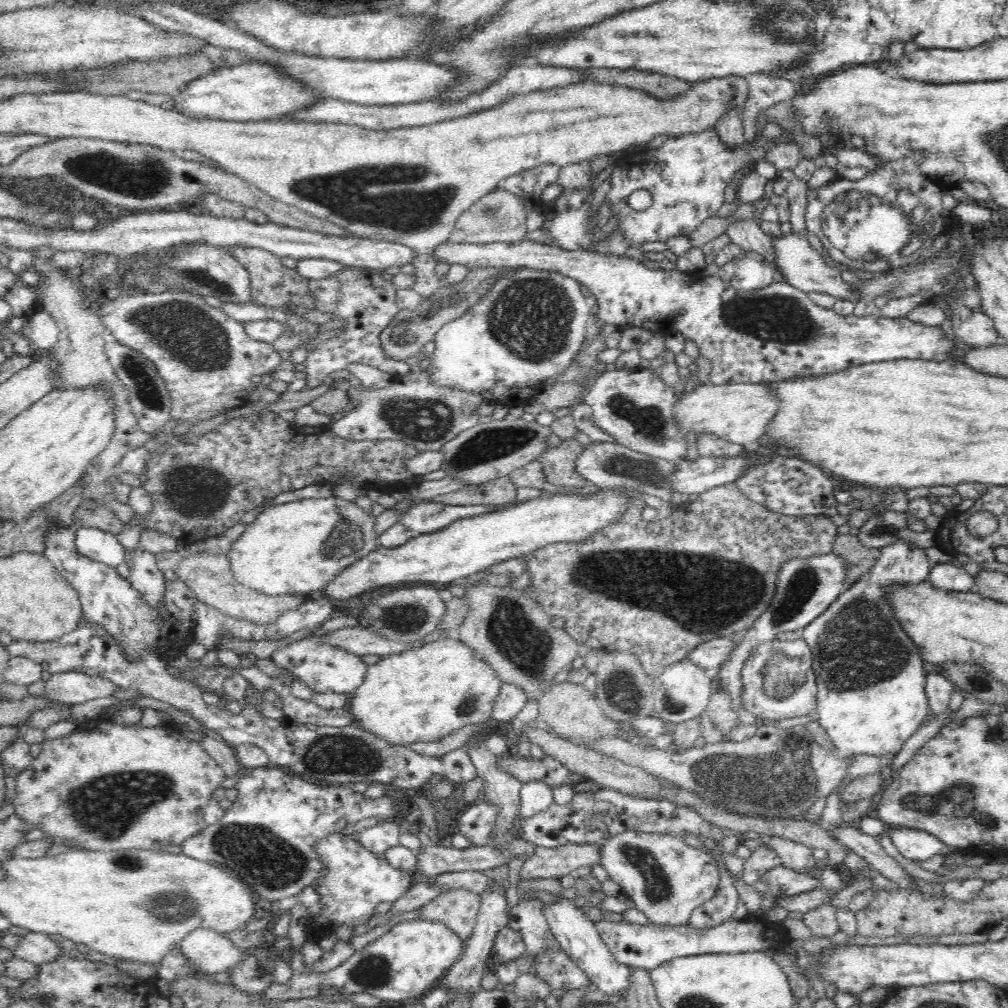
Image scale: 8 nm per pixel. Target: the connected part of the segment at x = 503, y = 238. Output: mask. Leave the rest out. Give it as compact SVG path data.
M503 187L486 194L479 202L465 210L456 221L454 230L447 241L452 243L488 244L488 243L515 243L524 241L530 233L526 228L526 209L524 202L508 192Z

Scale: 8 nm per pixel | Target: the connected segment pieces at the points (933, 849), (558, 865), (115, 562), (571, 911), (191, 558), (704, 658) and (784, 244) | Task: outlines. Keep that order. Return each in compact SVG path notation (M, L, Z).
M892 827L888 834L900 854L914 863L924 862L946 849L938 837L914 828Z
M600 841L592 844L564 844L564 846L558 846L558 848L544 848L536 845L534 854L525 860L518 874L526 882L531 879L560 880L581 867L593 868L596 864L599 864L599 844Z
M78 527L75 547L78 549L78 554L115 569L124 562L126 554L124 546L118 542L117 535L98 528Z
M558 895L557 898L558 900L552 904L544 903L543 910L544 917L563 952L567 953L573 962L588 975L591 982L602 990L603 995L621 994L624 997L627 994L628 984L630 984L632 969L614 959L612 952L602 941L594 922L582 911L580 900L568 900L562 895Z
M213 552L185 554L174 571L178 580L184 581L194 592L198 601L217 608L220 612L254 624L272 624L282 613L304 604L307 595L270 596L238 583L230 570L230 557Z
M713 638L696 646L684 659L692 661L696 666L710 673L728 660L734 645L731 638Z
M786 233L781 237L773 236L773 249L775 250L775 266L785 278L788 284L802 292L820 292L832 295L838 299L858 301L861 294L854 290L852 285L844 282L840 277L841 271L838 268L830 267L822 258L822 255L814 249L804 235Z

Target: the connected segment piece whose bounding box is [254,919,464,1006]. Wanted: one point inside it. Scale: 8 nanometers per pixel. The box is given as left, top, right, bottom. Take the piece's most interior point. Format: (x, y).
(407, 961)

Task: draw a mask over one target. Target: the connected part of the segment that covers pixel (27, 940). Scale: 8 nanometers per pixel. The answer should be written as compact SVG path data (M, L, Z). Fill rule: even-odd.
M30 932L22 936L20 944L14 950L14 958L40 965L44 962L58 960L64 952L63 945L50 940L50 935Z

